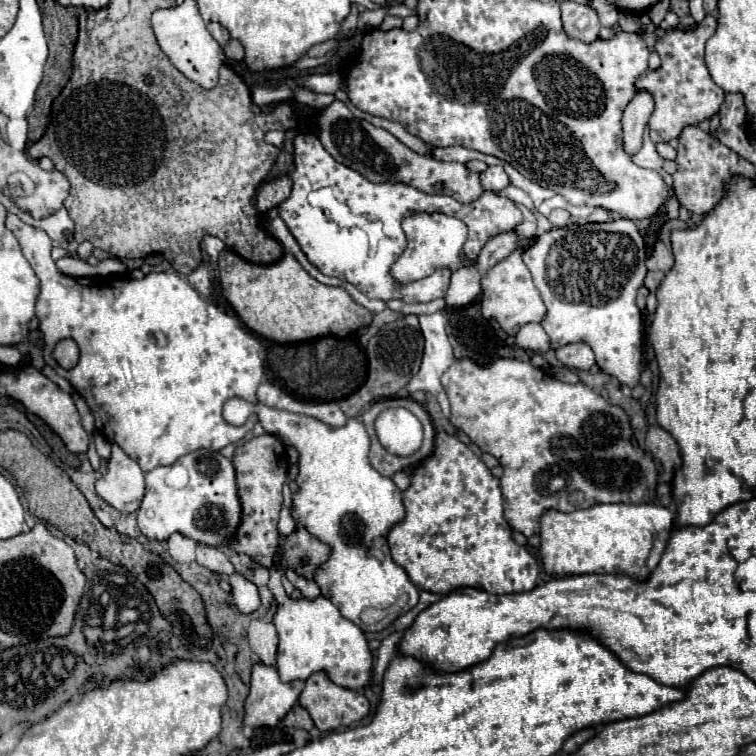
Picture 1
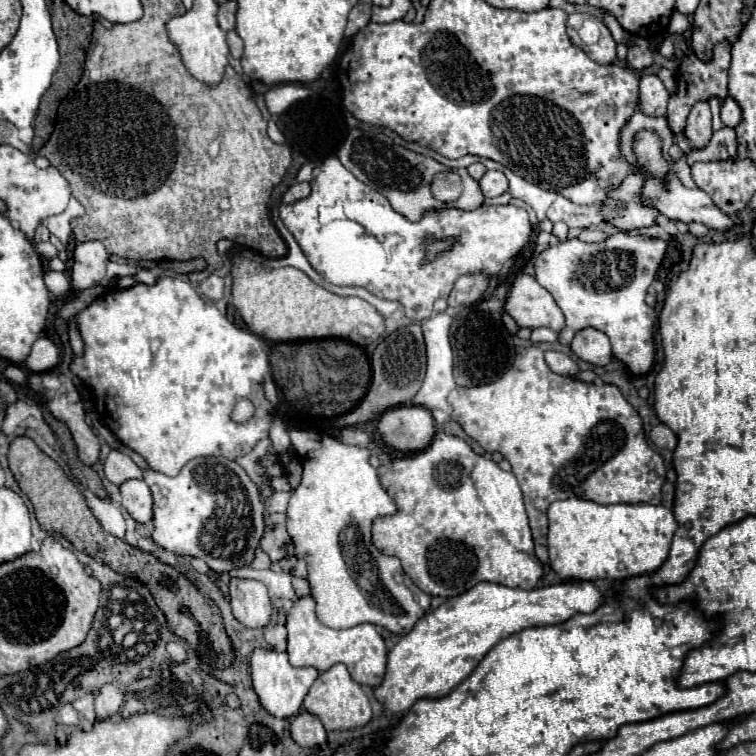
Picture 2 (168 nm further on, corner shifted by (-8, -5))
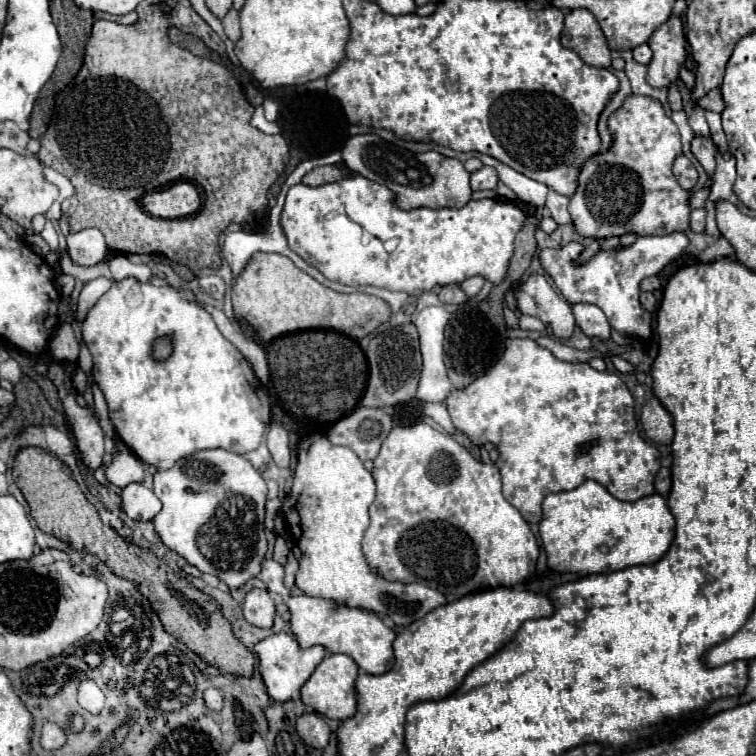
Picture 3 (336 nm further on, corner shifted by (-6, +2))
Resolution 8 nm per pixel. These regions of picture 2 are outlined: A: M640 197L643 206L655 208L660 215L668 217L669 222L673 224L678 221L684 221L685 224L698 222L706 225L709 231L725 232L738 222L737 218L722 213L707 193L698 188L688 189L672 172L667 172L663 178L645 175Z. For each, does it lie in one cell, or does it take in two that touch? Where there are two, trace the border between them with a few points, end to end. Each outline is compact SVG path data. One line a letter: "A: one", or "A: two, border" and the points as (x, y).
A: one

